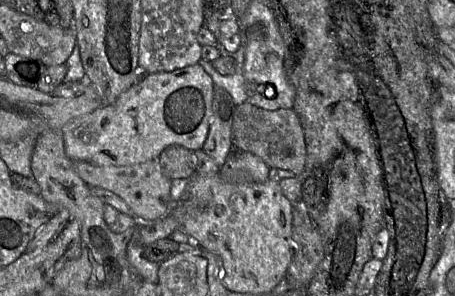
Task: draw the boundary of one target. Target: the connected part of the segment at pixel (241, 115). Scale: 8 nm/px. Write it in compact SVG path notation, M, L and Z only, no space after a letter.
M249 103L235 108L231 130L234 149L252 153L261 158L269 168L284 169L296 176L303 173L306 163L306 143L298 114L293 108L265 110Z

